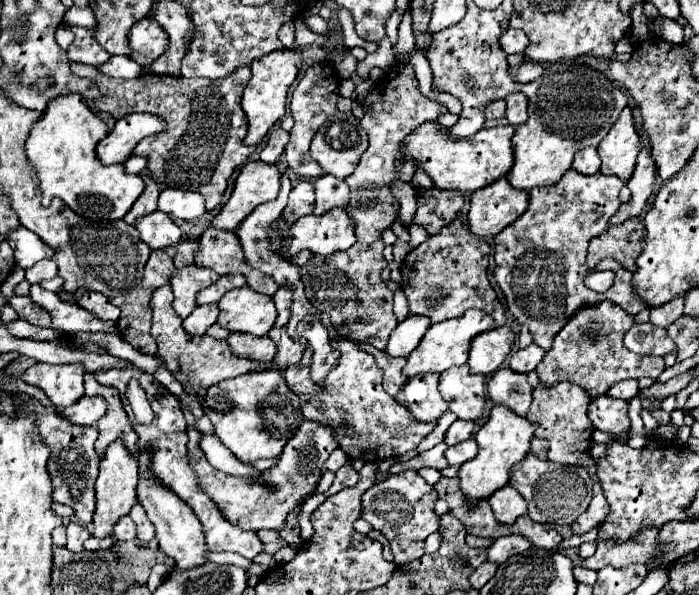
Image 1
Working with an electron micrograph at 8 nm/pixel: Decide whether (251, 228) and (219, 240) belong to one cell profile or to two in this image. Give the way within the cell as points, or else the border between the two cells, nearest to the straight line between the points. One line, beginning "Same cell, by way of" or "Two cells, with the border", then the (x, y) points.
Two cells, with the border (235, 232), (241, 241), (249, 266), (252, 266), (254, 269)

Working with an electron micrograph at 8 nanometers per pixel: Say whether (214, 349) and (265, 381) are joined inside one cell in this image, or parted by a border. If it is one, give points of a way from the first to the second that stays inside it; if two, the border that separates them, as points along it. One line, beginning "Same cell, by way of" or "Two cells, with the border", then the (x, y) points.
Two cells, with the border (199, 400), (206, 396), (207, 390), (211, 386), (220, 384), (223, 380), (237, 378), (237, 376), (242, 376), (249, 372), (276, 369)

